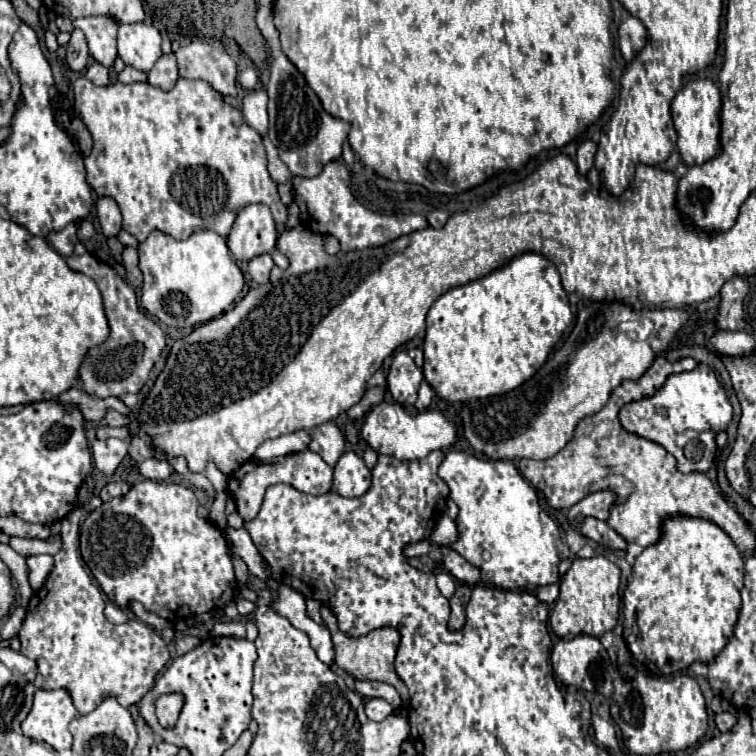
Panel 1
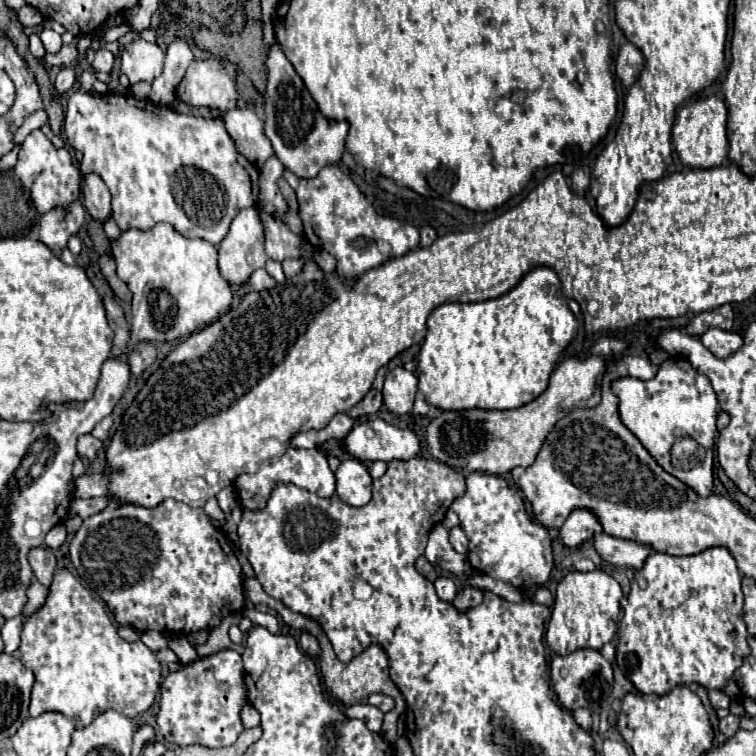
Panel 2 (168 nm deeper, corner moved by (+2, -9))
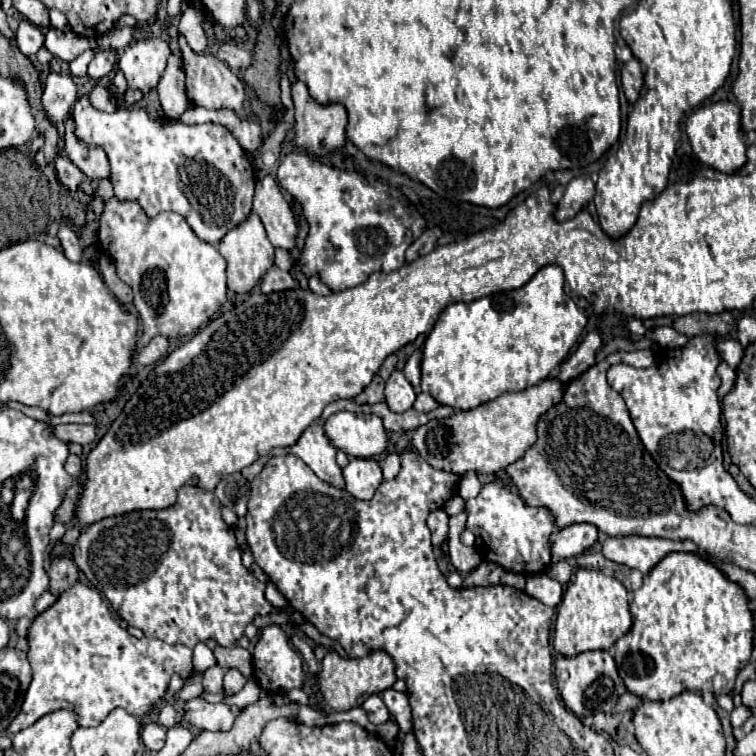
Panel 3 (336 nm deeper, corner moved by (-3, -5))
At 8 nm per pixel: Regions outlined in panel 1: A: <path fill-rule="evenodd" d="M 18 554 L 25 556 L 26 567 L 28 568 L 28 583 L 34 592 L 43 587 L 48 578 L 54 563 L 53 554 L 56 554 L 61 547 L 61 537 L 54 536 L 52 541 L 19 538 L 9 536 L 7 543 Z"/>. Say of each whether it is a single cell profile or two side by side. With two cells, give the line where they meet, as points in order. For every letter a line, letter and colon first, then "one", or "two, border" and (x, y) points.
A: two, border (52, 555), (50, 553), (35, 553), (25, 557)

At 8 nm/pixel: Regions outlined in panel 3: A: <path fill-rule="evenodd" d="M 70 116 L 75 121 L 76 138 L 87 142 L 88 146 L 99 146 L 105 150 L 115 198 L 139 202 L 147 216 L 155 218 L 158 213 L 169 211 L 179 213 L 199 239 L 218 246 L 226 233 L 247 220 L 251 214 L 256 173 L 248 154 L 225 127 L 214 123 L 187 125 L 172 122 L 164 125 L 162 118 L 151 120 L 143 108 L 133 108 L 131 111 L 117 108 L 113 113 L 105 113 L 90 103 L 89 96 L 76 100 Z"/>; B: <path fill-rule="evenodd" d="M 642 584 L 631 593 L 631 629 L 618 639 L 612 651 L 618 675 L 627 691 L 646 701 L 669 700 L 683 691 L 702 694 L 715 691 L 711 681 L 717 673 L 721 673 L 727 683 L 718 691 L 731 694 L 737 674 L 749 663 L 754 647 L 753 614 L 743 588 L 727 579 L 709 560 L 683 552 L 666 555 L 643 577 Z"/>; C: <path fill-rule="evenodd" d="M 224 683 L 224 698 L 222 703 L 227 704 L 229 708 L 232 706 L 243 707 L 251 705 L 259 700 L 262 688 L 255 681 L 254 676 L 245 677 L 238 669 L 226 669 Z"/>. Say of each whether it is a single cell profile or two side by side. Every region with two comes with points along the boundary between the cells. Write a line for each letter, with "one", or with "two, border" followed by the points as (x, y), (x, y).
A: one
B: one
C: two, border (254, 681), (248, 681), (236, 692), (224, 694)

